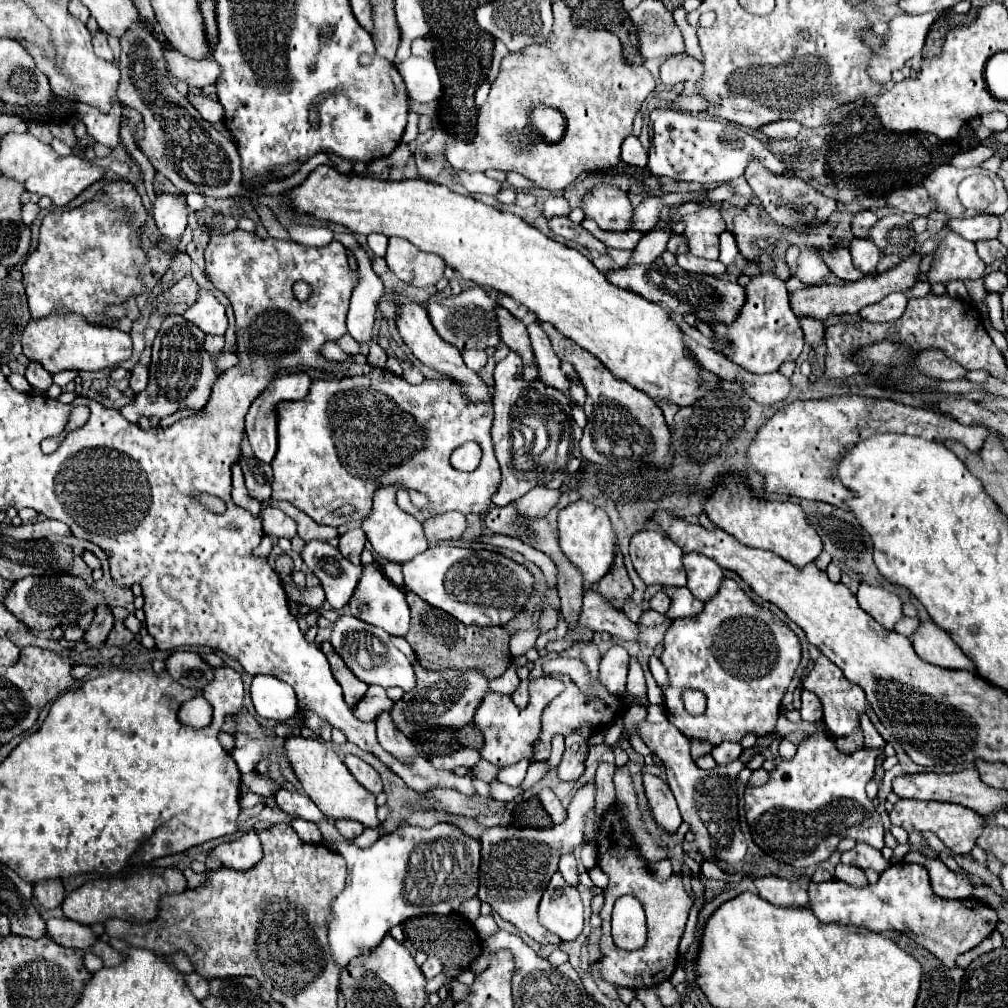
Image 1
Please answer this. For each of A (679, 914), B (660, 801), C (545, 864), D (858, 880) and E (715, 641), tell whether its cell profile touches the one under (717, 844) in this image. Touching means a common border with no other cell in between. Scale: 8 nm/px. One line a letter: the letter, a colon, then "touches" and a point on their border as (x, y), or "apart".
A: apart
B: touches (675, 799)
C: apart
D: apart
E: touches (678, 729)

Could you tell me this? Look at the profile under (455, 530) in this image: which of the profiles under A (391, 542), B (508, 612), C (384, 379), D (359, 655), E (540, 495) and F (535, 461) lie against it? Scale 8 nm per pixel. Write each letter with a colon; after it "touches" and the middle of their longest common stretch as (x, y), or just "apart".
A: touches (425, 534)
B: touches (440, 542)
C: touches (442, 513)
D: apart
E: apart
F: apart

